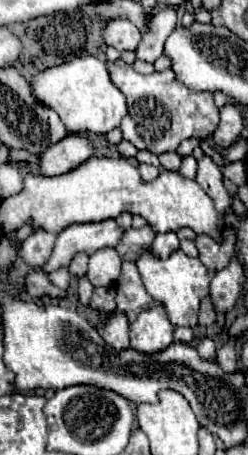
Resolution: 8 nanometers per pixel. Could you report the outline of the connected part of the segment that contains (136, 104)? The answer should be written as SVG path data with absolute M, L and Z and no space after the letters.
M122 59L108 61L108 71L110 81L128 99L128 115L126 121L120 123L120 129L122 137L136 149L146 149L154 155L160 155L166 151L176 151L184 139L206 139L216 131L220 115L210 91L190 91L188 87L182 87L170 69L152 75L136 73Z

